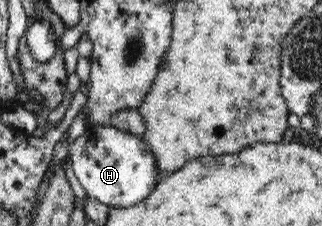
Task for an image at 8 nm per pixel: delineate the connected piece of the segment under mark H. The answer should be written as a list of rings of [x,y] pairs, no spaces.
[[[112,126],[89,129],[71,145],[69,156],[75,176],[88,195],[110,207],[129,207],[143,201],[162,176],[142,139]]]

